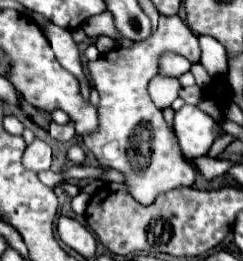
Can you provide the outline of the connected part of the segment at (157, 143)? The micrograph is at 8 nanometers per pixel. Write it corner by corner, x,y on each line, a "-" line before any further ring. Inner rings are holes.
161,16
157,32
147,40
135,42
131,48
115,48
87,64
89,80
97,88
101,100
97,106
99,128
85,134
83,144
103,168
119,170
125,176
123,184
127,192
131,192
143,206
153,204
155,196
163,192
193,186
197,178
197,168
183,156
173,128
165,124
161,110
153,104
147,92
151,78
157,74
159,56
169,50
185,56
191,64
201,60
199,40
179,16

